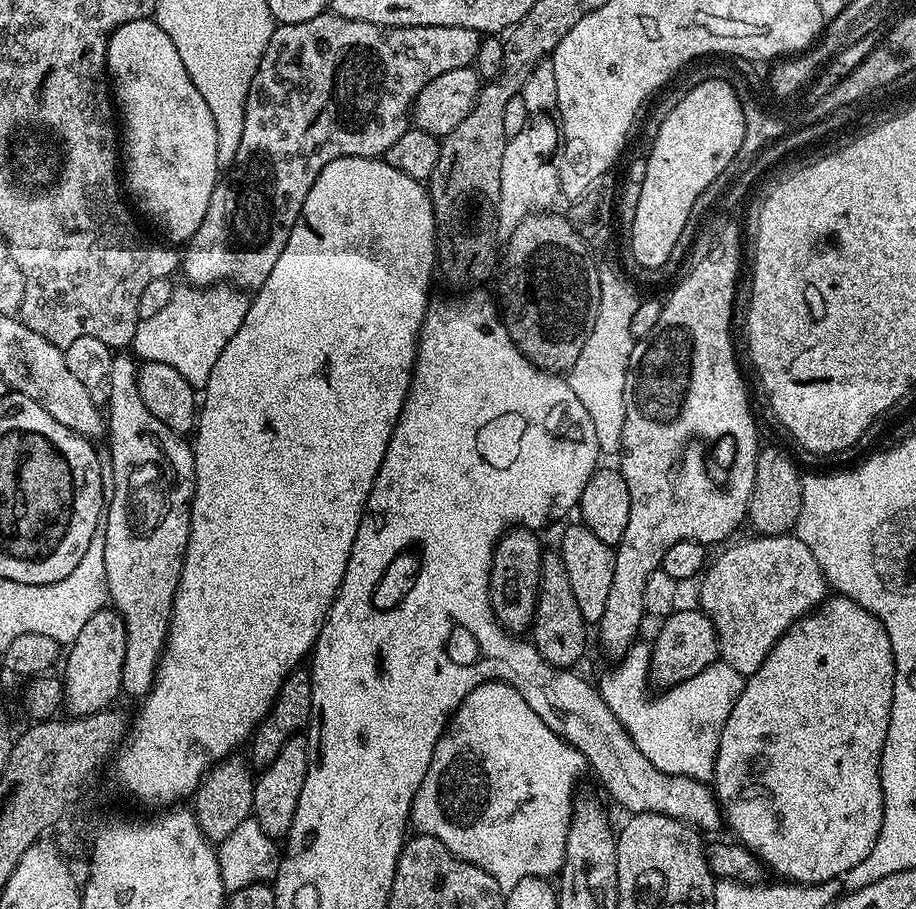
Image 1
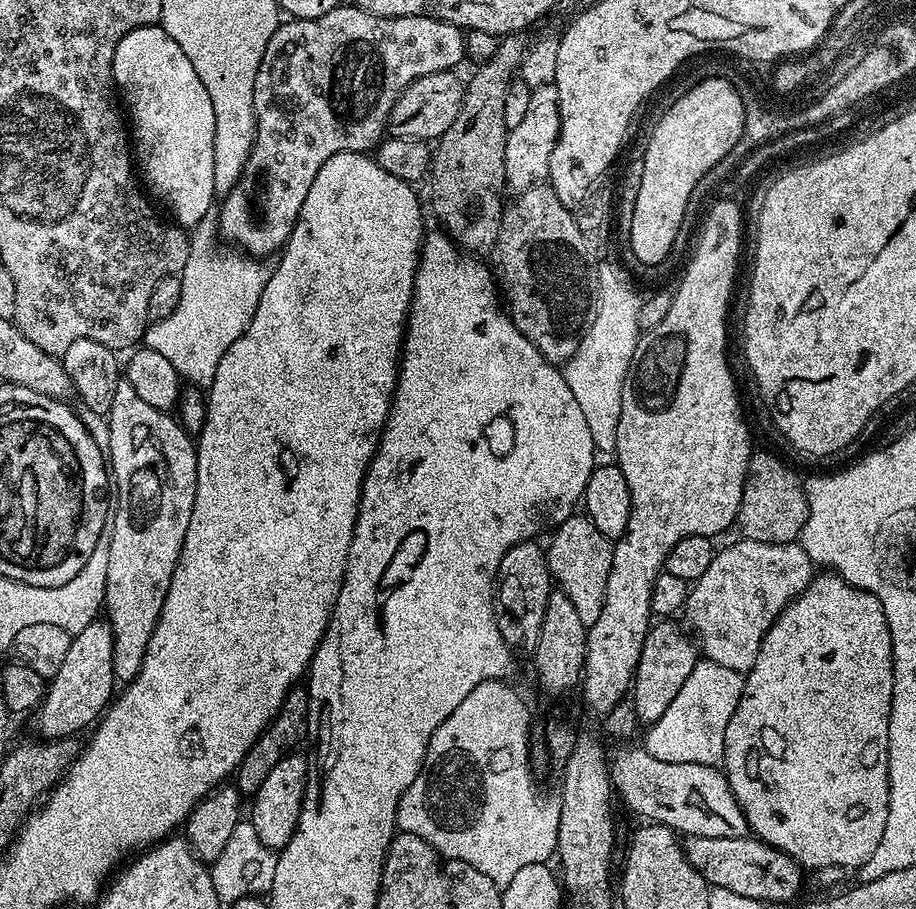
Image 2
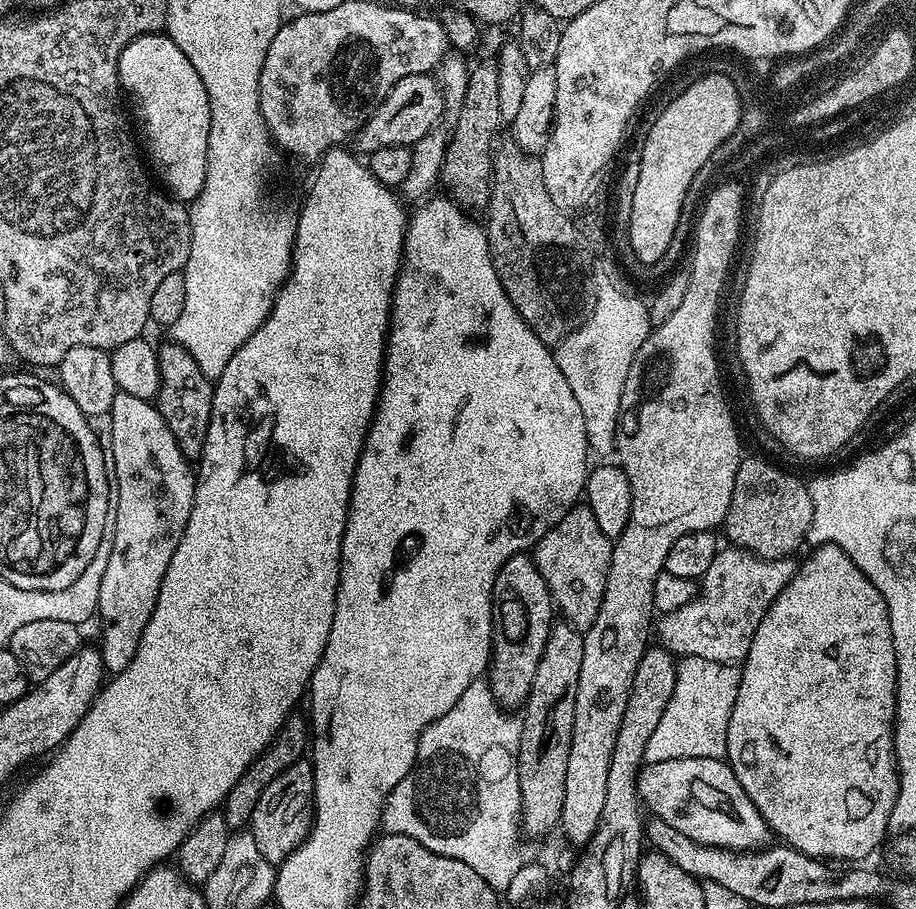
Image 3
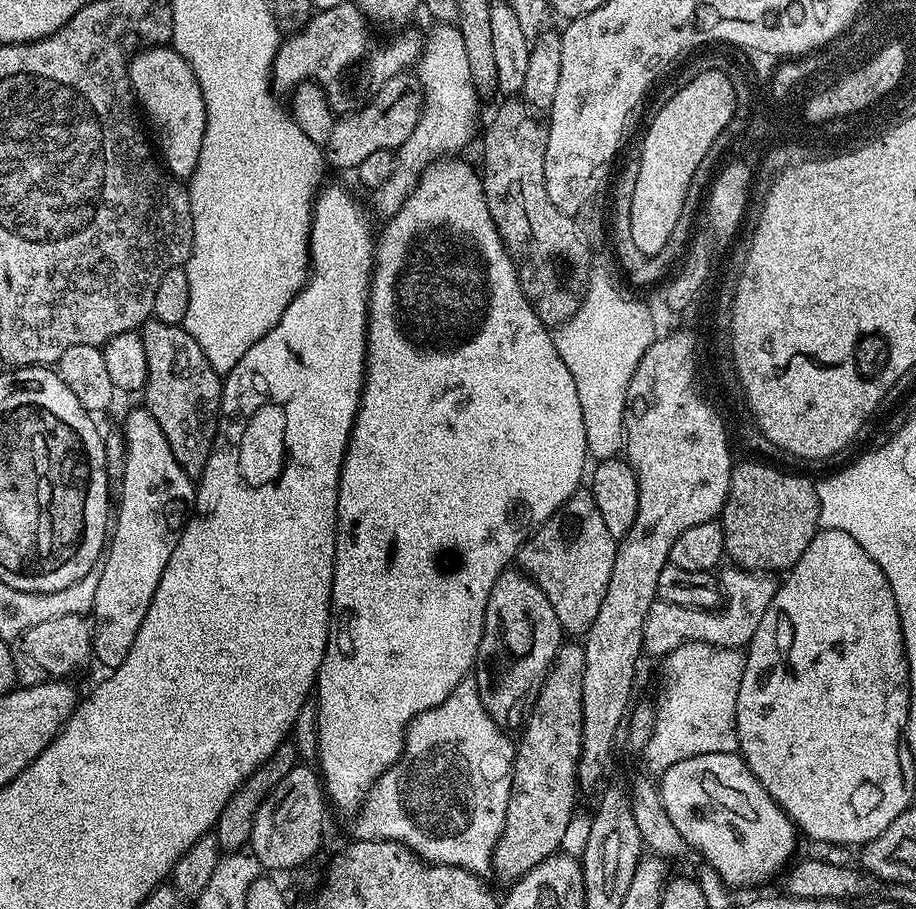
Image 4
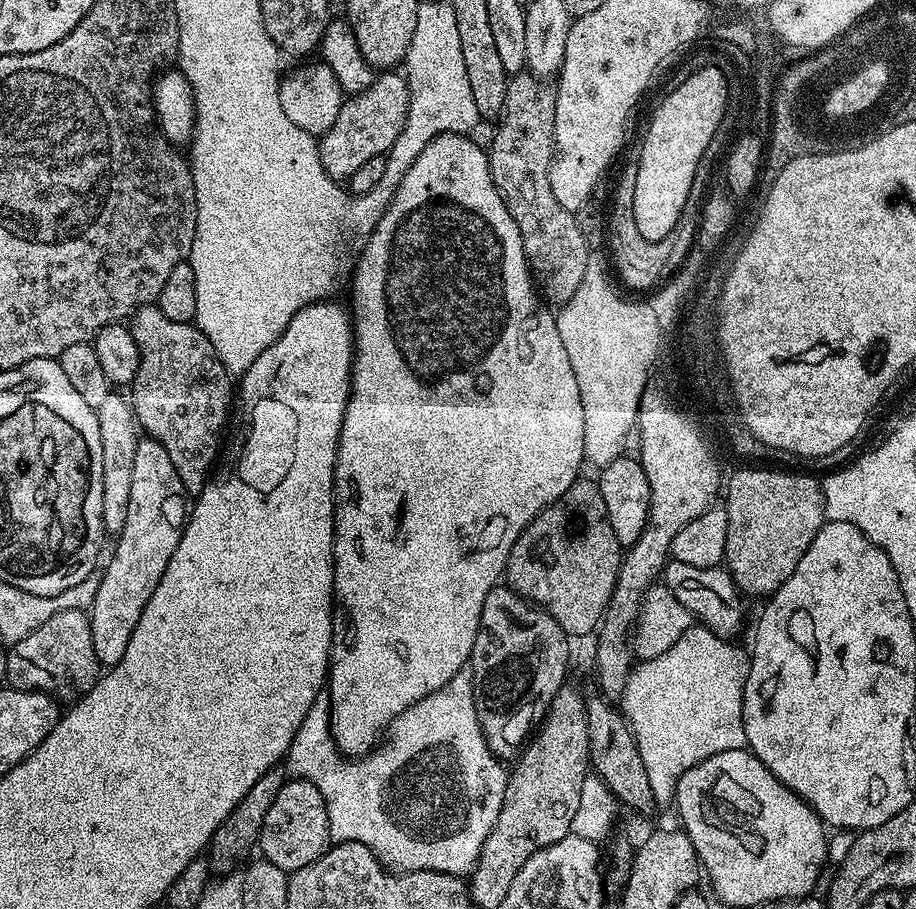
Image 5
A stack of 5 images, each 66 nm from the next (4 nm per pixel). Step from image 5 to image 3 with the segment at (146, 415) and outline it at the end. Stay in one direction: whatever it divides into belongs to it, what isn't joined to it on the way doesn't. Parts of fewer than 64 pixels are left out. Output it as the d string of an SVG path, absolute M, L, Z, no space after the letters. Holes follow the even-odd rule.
M175 342L160 344L158 362L160 363L160 393L155 398L155 405L160 409L162 418L166 418L166 426L178 442L182 454L189 458L199 458L204 452L206 430L210 430L210 414L212 413L213 381L198 370L198 362L190 358L190 354Z

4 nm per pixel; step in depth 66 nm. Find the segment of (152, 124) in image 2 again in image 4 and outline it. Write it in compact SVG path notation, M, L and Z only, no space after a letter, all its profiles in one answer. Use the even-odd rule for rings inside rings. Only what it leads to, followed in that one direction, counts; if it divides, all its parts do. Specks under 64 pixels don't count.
M161 46L137 52L128 63L128 77L137 105L146 120L148 115L149 122L156 127L155 143L164 167L177 178L191 177L198 166L202 134L206 130L206 102L202 98L202 86L198 86L198 78L194 78L194 70L190 70L186 58L179 56L175 48Z

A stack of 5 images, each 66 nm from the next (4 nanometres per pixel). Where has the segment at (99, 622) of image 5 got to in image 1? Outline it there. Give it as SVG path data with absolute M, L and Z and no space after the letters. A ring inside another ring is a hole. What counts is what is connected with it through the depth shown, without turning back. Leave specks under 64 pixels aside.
M128 354L113 355L110 366L110 398L106 405L106 441L108 440L108 452L112 455L112 472L110 468L110 499L106 504L106 519L102 527L106 530L106 582L108 583L108 598L111 607L116 609L126 626L126 658L122 662L122 686L121 693L125 697L136 696L143 698L147 696L152 688L156 677L156 667L160 665L164 655L164 643L168 637L168 627L172 621L172 607L174 606L174 594L178 590L178 582L182 574L182 562L186 554L186 546L190 538L190 518L192 517L192 495L196 489L196 458L185 437L171 432L150 410L146 410L146 402L142 402L142 394L138 394L138 382L136 381L137 361Z

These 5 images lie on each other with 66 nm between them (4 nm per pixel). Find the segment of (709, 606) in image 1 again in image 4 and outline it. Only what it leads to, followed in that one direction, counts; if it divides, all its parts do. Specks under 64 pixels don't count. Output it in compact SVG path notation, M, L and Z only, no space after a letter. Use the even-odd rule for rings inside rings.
M735 566L726 568L719 573L718 579L726 597L726 604L728 600L728 608L724 608L725 606L717 607L715 610L687 608L674 606L659 598L652 603L646 614L644 627L644 652L647 655L663 658L684 644L695 643L713 644L715 648L747 649L754 638L754 630L758 630L758 622L762 622L762 614L766 614L766 606L770 606L774 598L778 580L775 575L767 572L748 572Z

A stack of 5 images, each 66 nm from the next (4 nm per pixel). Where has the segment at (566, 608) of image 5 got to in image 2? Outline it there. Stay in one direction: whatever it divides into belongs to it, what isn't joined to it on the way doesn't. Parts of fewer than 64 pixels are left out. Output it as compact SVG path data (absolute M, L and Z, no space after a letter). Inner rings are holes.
M574 514L566 522L562 522L560 527L551 533L552 541L546 544L546 555L548 558L548 571L552 573L555 587L574 602L574 610L578 610L578 618L582 618L585 626L591 626L598 622L598 614L602 614L602 602L606 598L606 578L610 574L612 565L613 541L604 537L602 530L590 522L587 515Z

